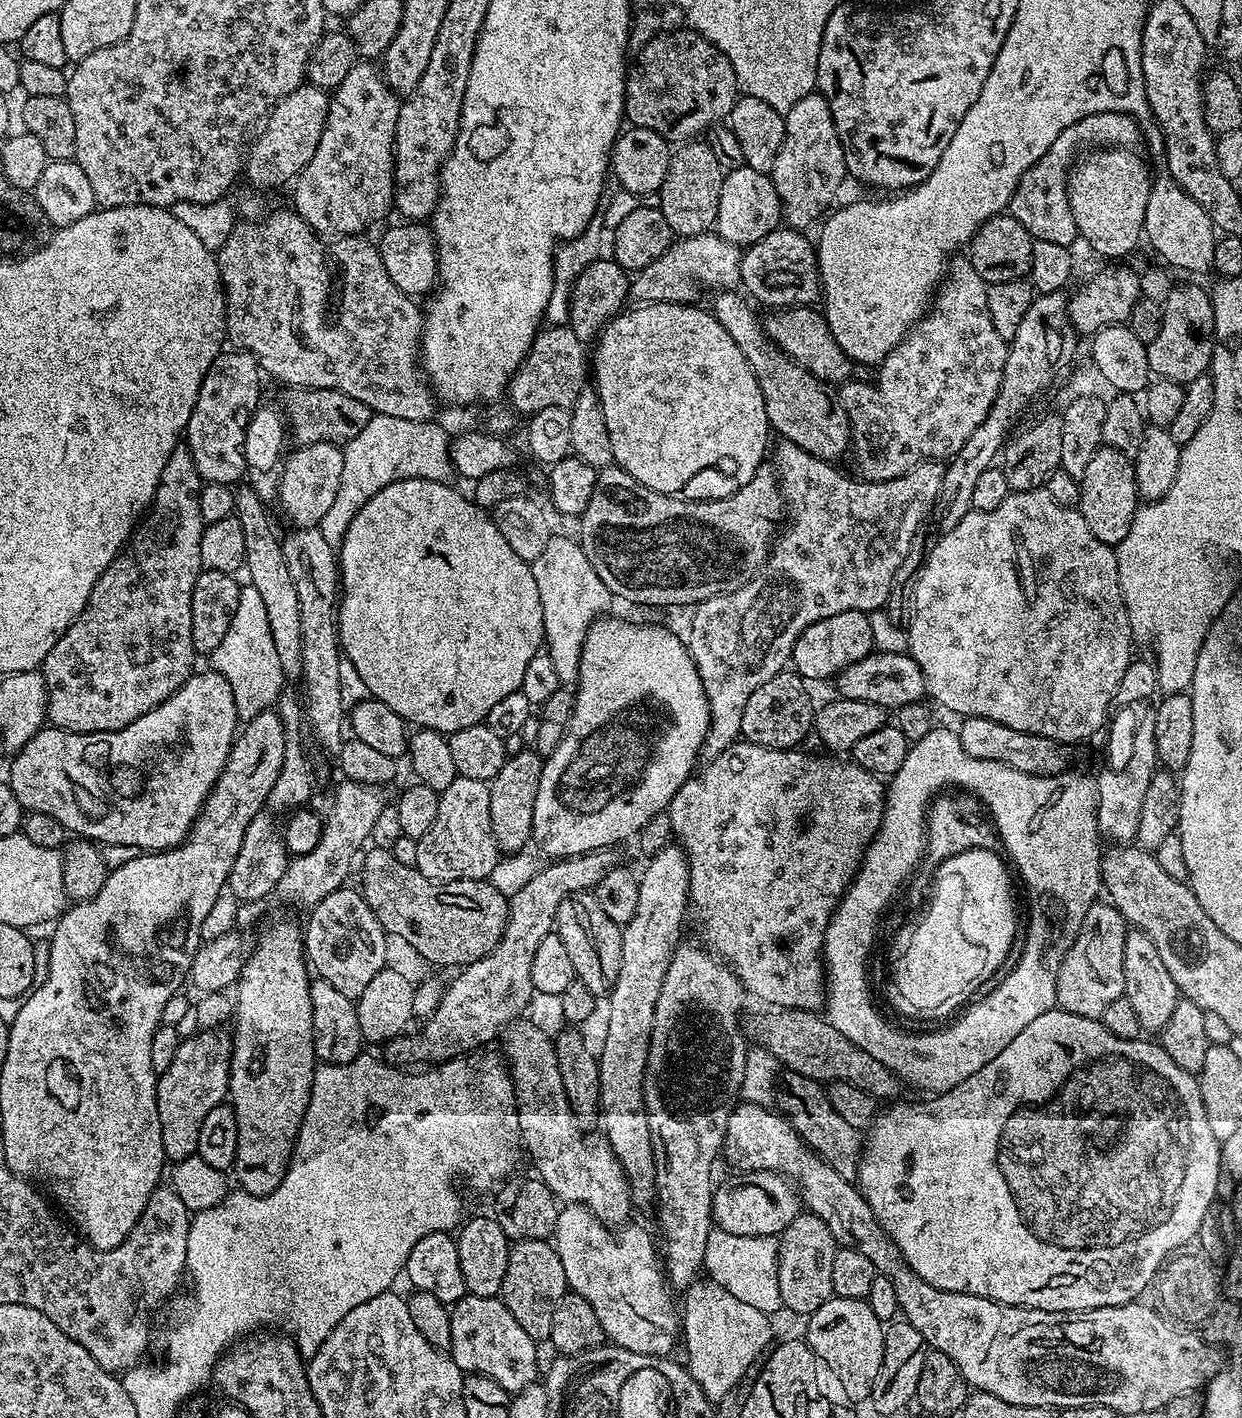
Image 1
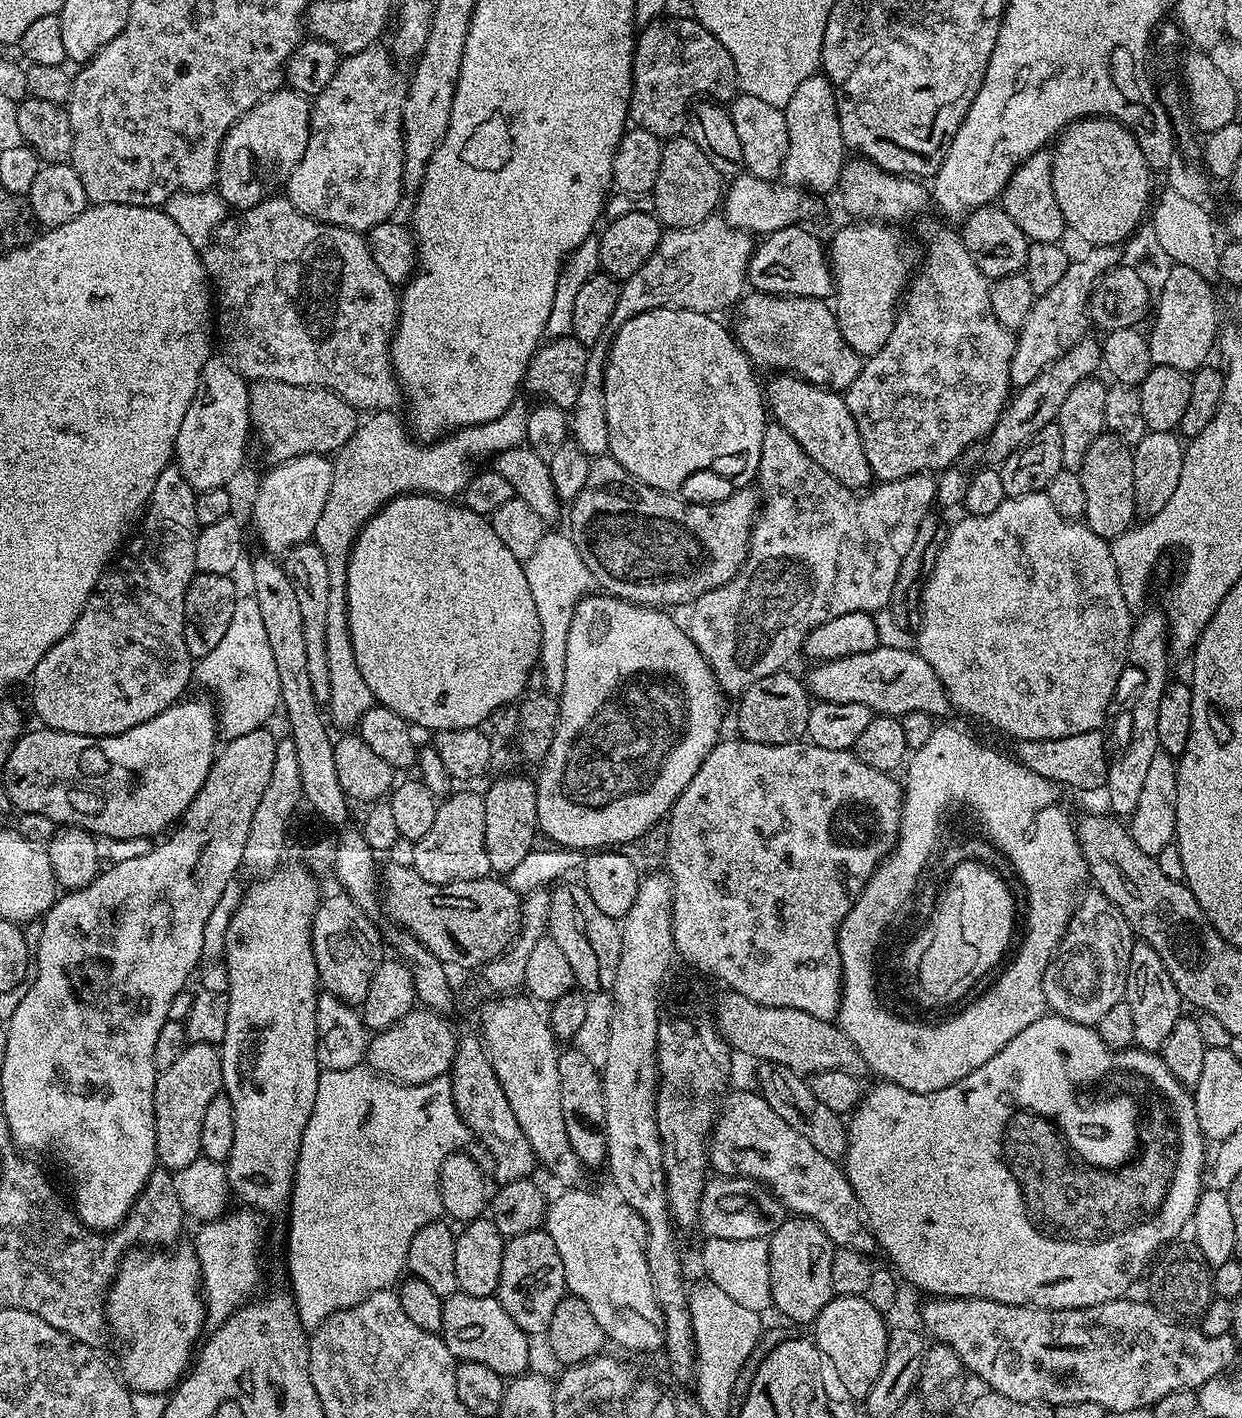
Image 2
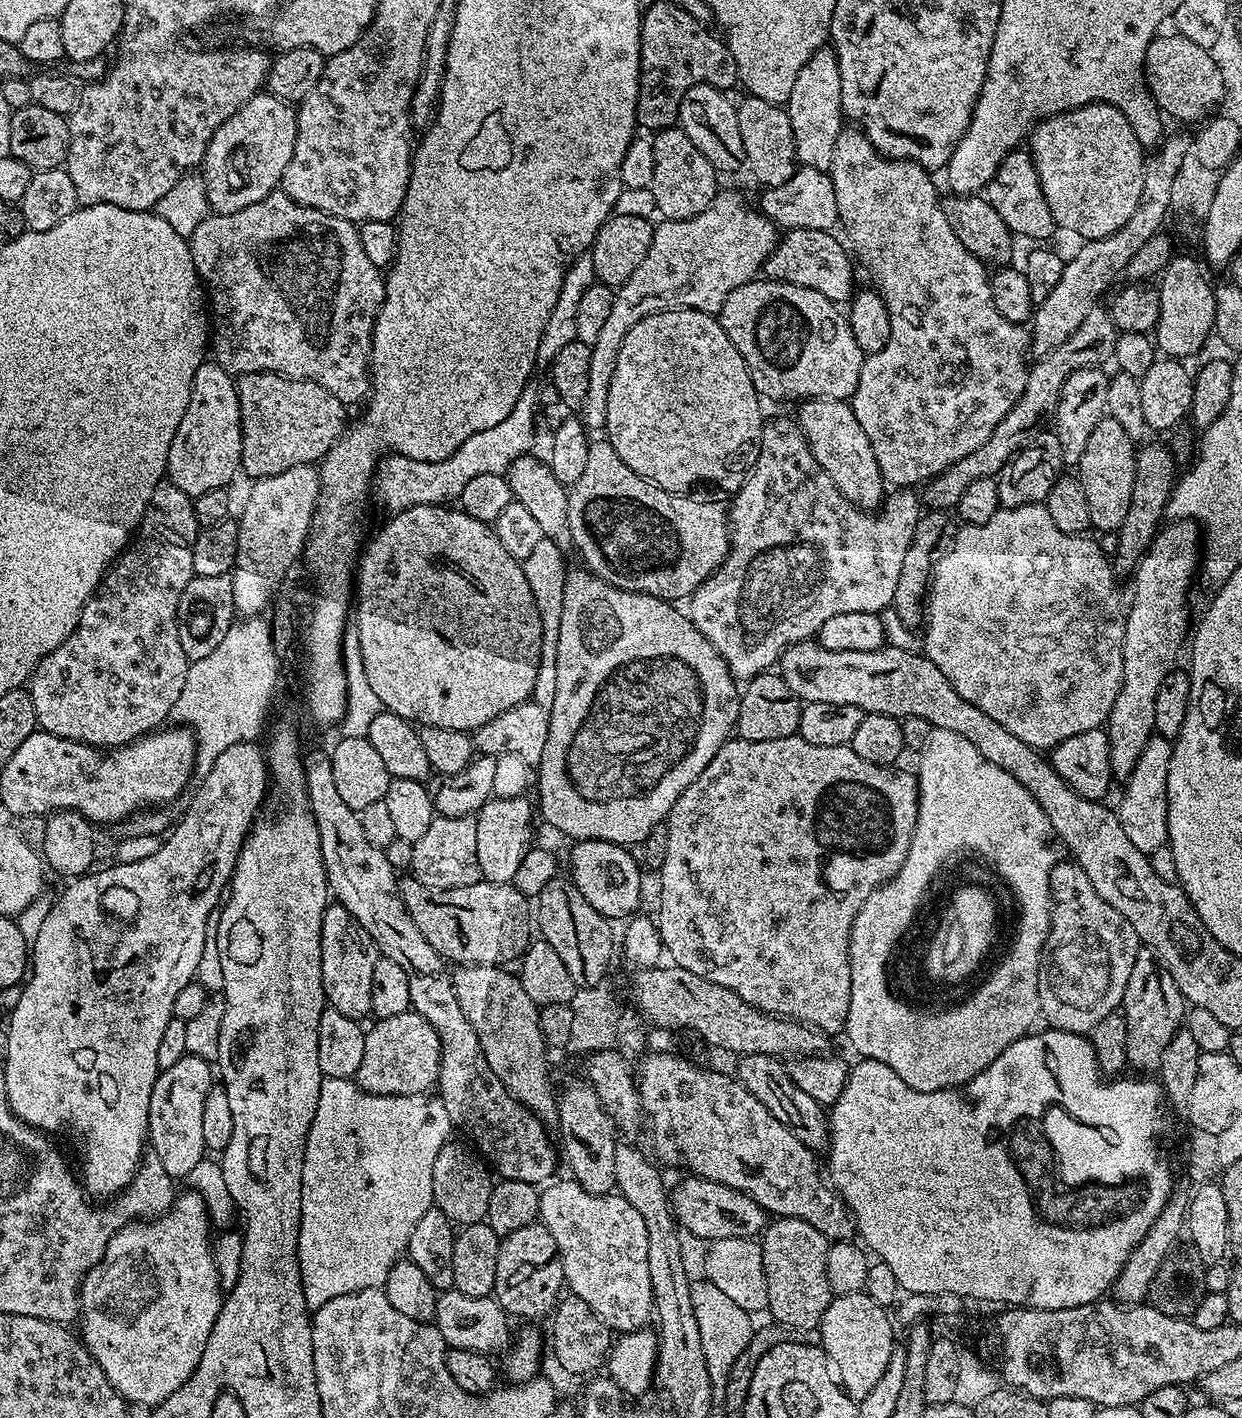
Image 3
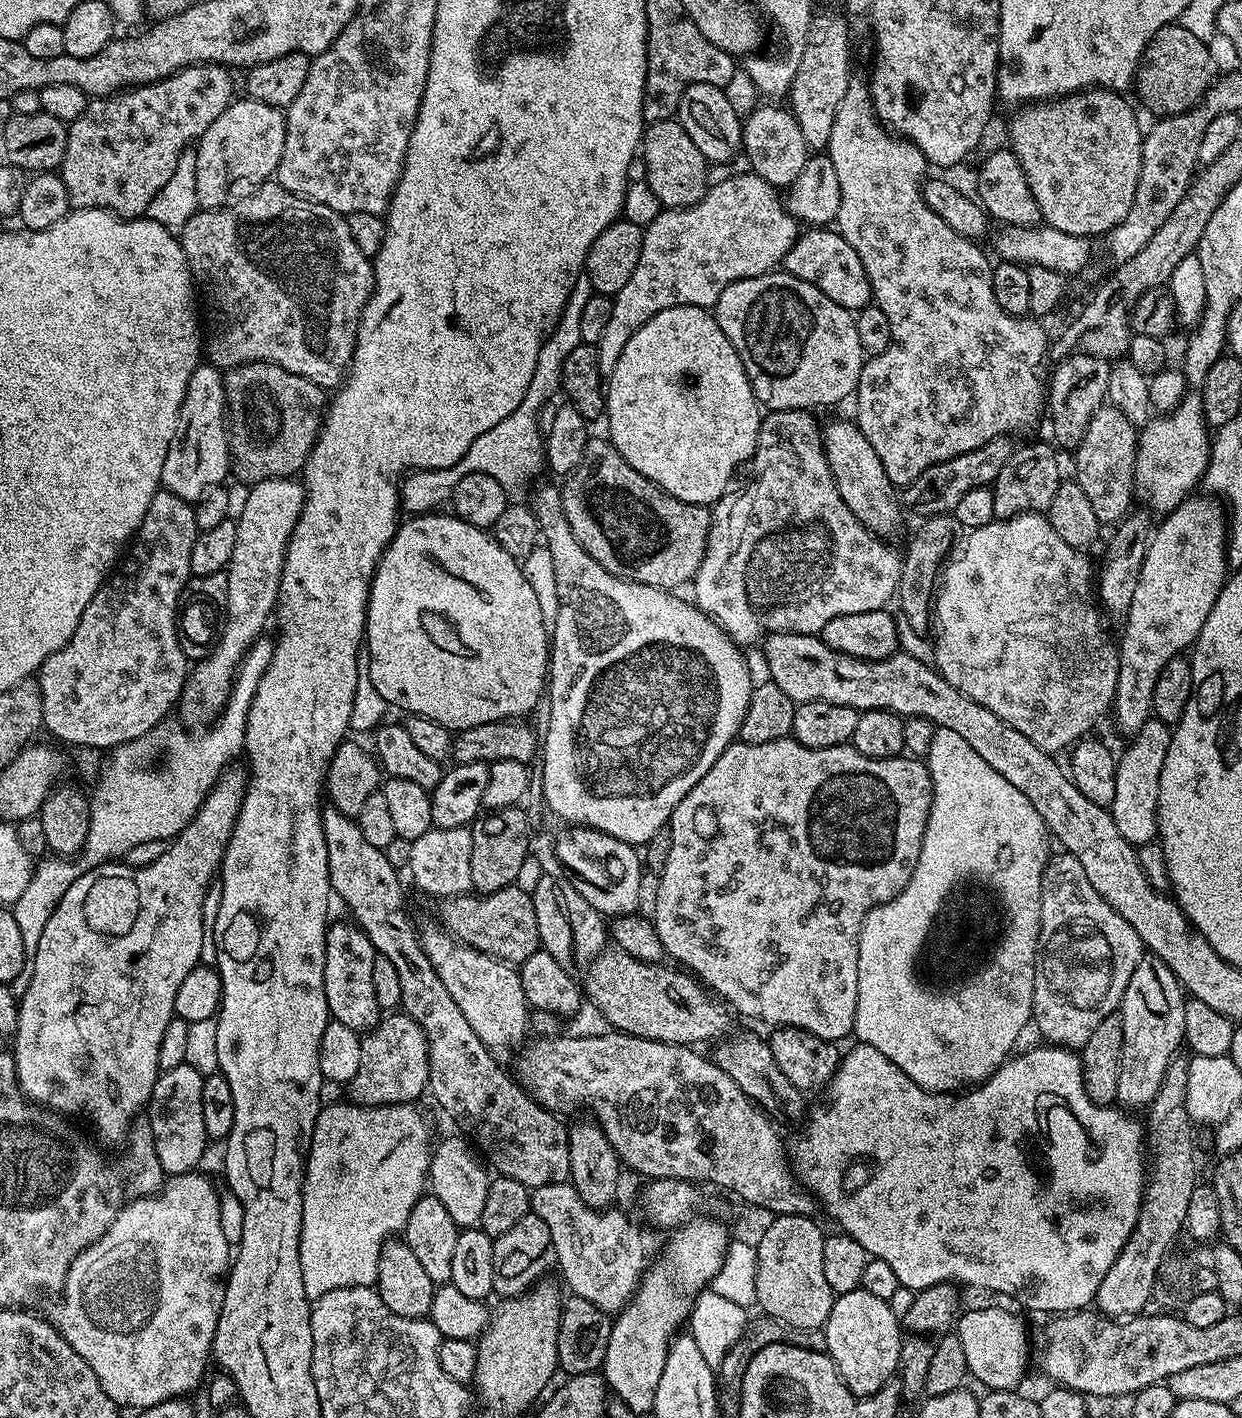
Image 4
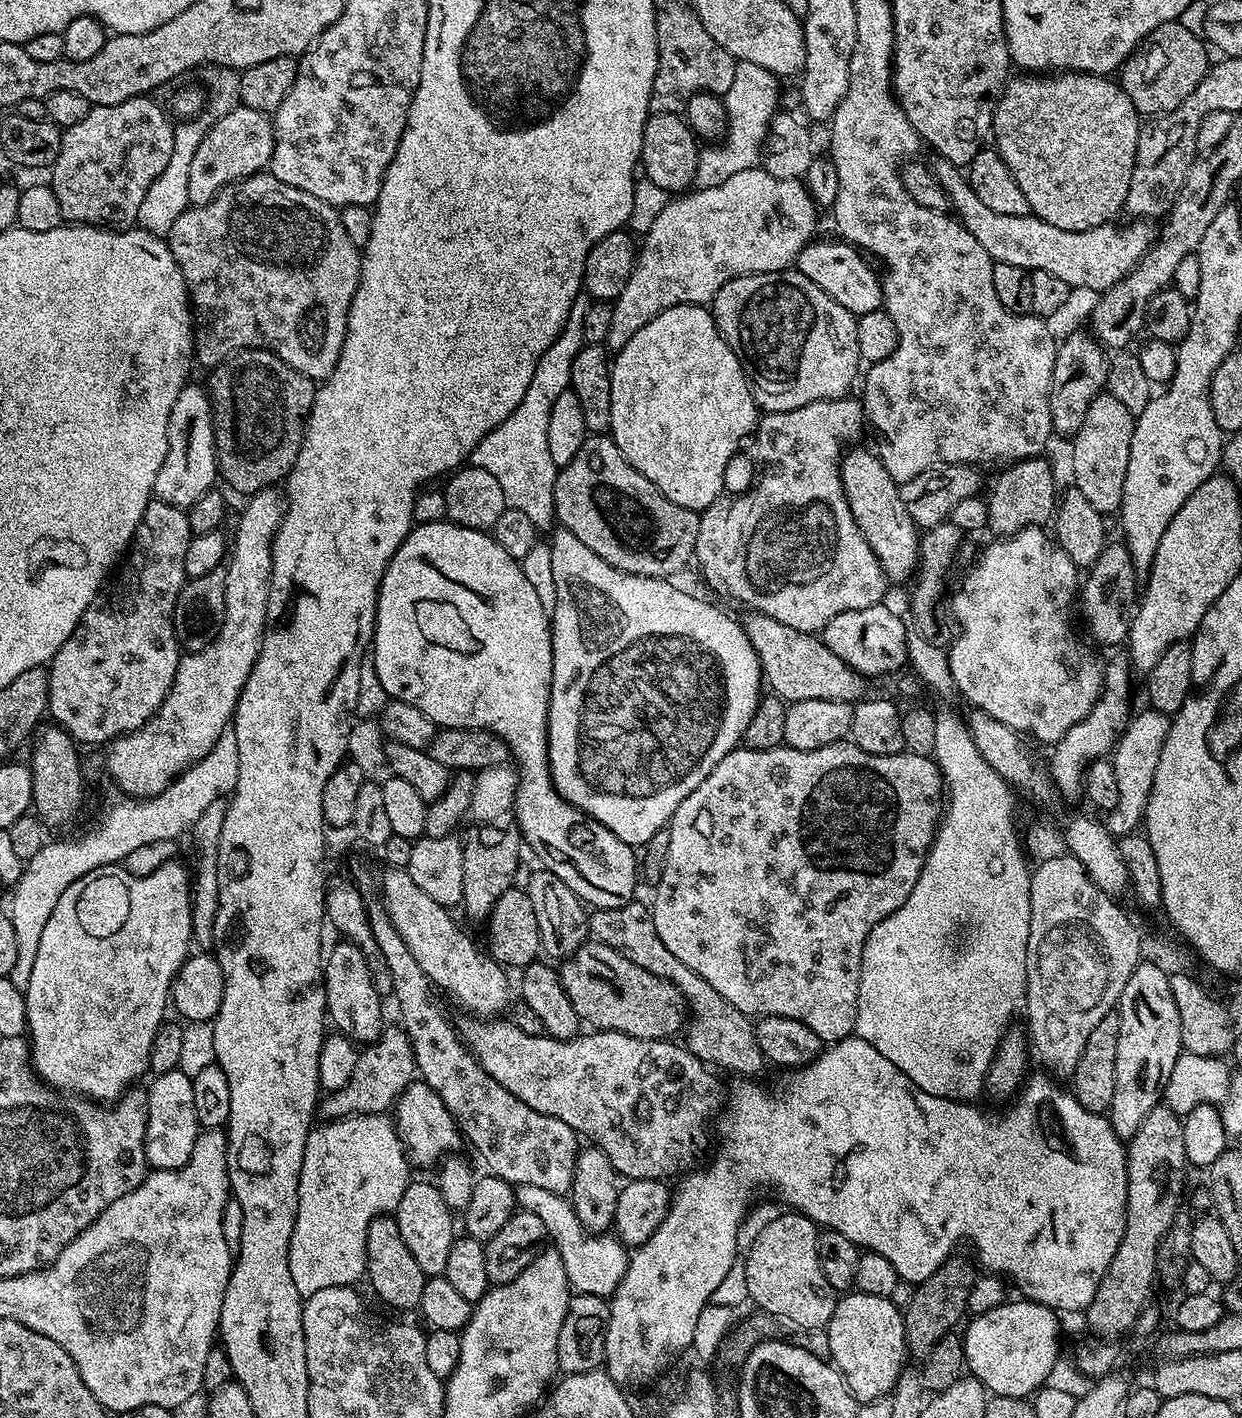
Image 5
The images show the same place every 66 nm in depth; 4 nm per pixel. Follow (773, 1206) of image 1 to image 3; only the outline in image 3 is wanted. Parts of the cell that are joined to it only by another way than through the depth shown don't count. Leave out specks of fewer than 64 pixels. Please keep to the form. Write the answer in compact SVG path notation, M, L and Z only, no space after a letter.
M685 1175L685 1180L670 1192L672 1215L685 1233L693 1232L703 1242L721 1240L722 1238L756 1238L766 1227L766 1213L754 1198L742 1190L722 1186L722 1182L710 1182L701 1176Z

